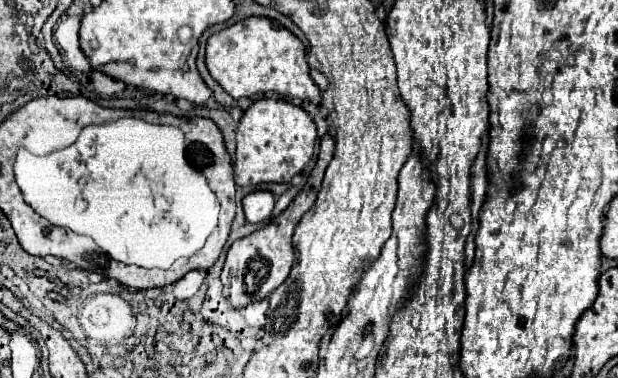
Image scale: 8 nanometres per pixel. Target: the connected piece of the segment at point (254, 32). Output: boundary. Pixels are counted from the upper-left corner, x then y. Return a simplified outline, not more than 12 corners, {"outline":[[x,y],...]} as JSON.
{"outline":[[272,18],[210,36],[206,66],[232,98],[322,102],[306,48]]}

